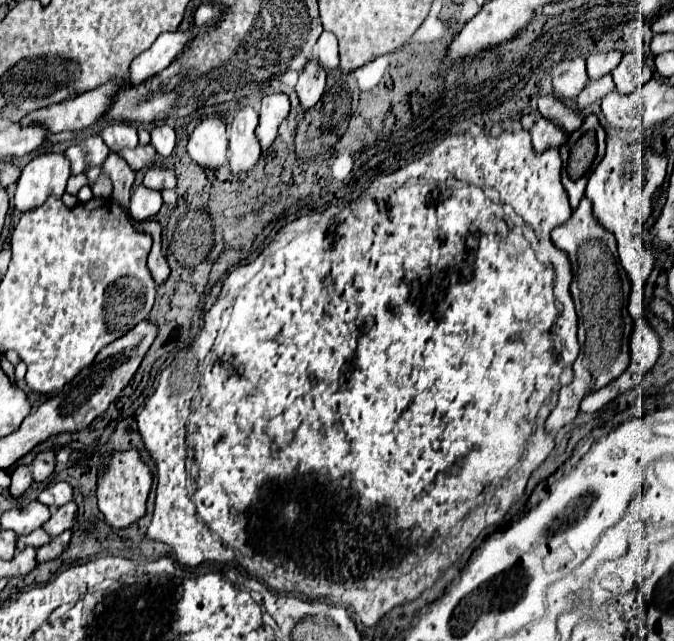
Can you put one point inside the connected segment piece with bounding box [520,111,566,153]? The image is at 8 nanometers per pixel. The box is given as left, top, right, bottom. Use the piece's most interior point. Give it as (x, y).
(545, 134)

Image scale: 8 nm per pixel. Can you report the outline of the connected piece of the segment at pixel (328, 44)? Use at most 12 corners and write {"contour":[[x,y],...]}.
{"contour":[[324,31],[314,47],[314,55],[326,69],[336,69],[338,41]]}

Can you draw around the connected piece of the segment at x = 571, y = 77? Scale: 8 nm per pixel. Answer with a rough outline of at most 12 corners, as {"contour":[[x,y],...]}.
{"contour":[[584,57],[550,67],[554,95],[574,99],[588,83]]}

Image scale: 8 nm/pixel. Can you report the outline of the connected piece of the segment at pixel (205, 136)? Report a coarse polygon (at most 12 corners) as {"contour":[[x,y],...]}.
{"contour":[[204,117],[188,137],[188,155],[202,167],[222,167],[226,125]]}

